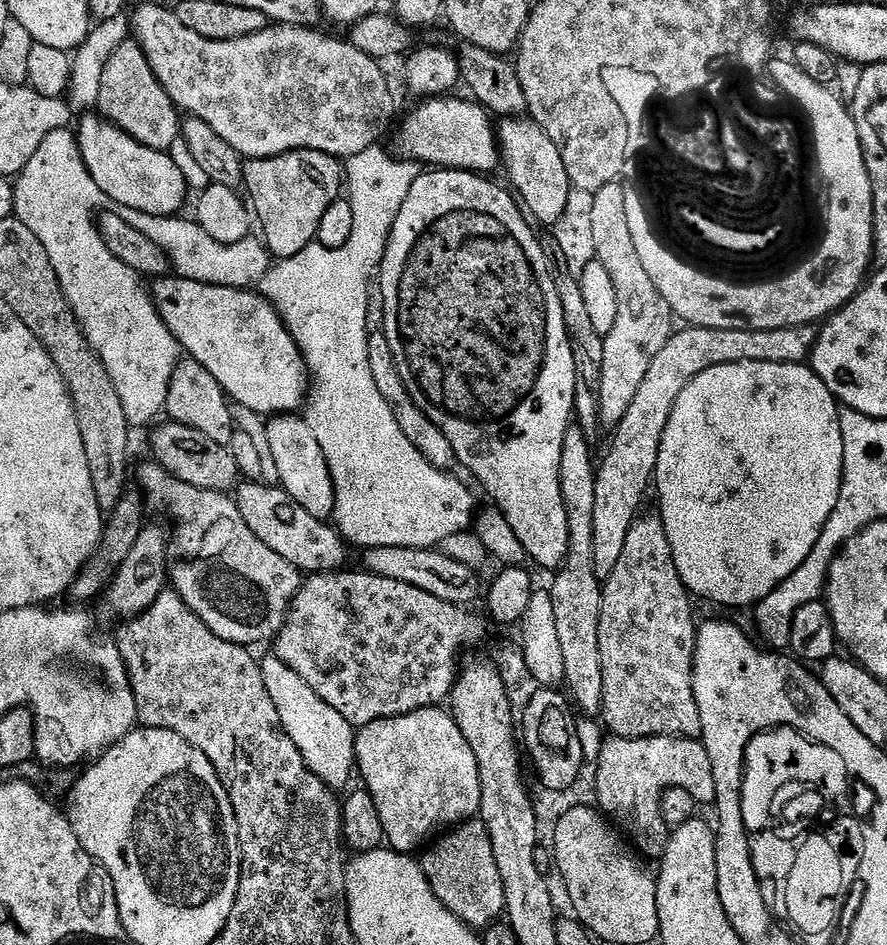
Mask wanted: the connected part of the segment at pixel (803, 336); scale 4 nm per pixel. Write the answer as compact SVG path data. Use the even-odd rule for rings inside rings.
M812 324L782 330L726 330L684 326L673 334L652 362L637 398L640 404L632 408L632 416L626 412L624 417L632 424L624 426L623 433L615 433L612 453L606 456L606 474L612 484L624 484L630 476L624 476L628 468L644 468L644 480L648 480L648 468L652 468L659 446L664 437L676 399L682 390L698 374L719 364L738 362L778 362L779 364L803 364L813 355L818 341L818 332Z

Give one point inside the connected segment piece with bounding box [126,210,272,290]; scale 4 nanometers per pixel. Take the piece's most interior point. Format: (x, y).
(187, 243)

